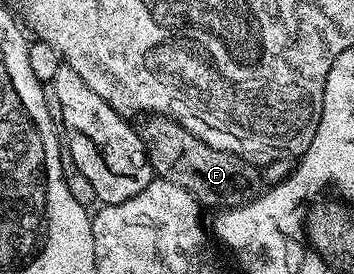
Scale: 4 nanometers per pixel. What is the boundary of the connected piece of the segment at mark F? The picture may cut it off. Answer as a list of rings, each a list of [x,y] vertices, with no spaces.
[[[149,116],[146,119],[145,127],[140,127],[139,133],[145,145],[145,155],[153,165],[156,177],[179,184],[179,188],[194,195],[197,201],[206,207],[241,206],[257,197],[259,170],[254,163],[231,152],[211,148],[211,144],[199,140],[199,136],[187,132],[187,128],[183,128],[171,118]]]

